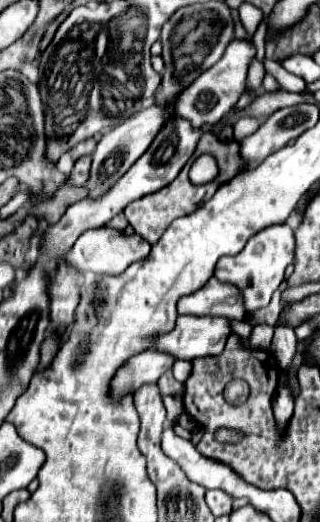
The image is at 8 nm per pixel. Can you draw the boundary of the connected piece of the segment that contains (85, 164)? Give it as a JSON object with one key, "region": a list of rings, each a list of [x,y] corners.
{"region":[[[84,155],[84,157],[76,159],[76,163],[74,163],[74,167],[72,167],[70,175],[68,175],[68,181],[70,181],[72,185],[82,187],[82,185],[86,183],[88,171],[90,171],[90,155]]]}

